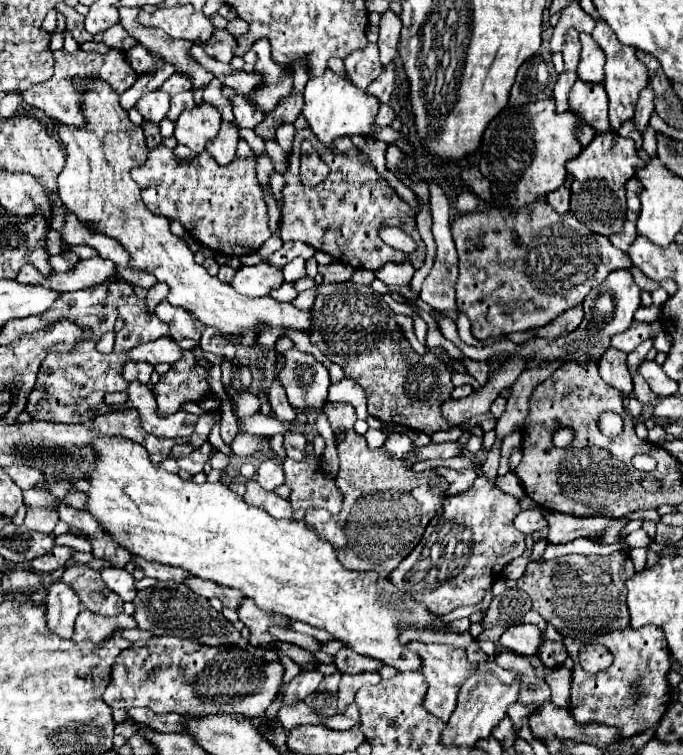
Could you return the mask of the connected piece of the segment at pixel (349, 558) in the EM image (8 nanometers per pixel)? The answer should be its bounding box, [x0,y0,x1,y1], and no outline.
[308,402,448,578]

